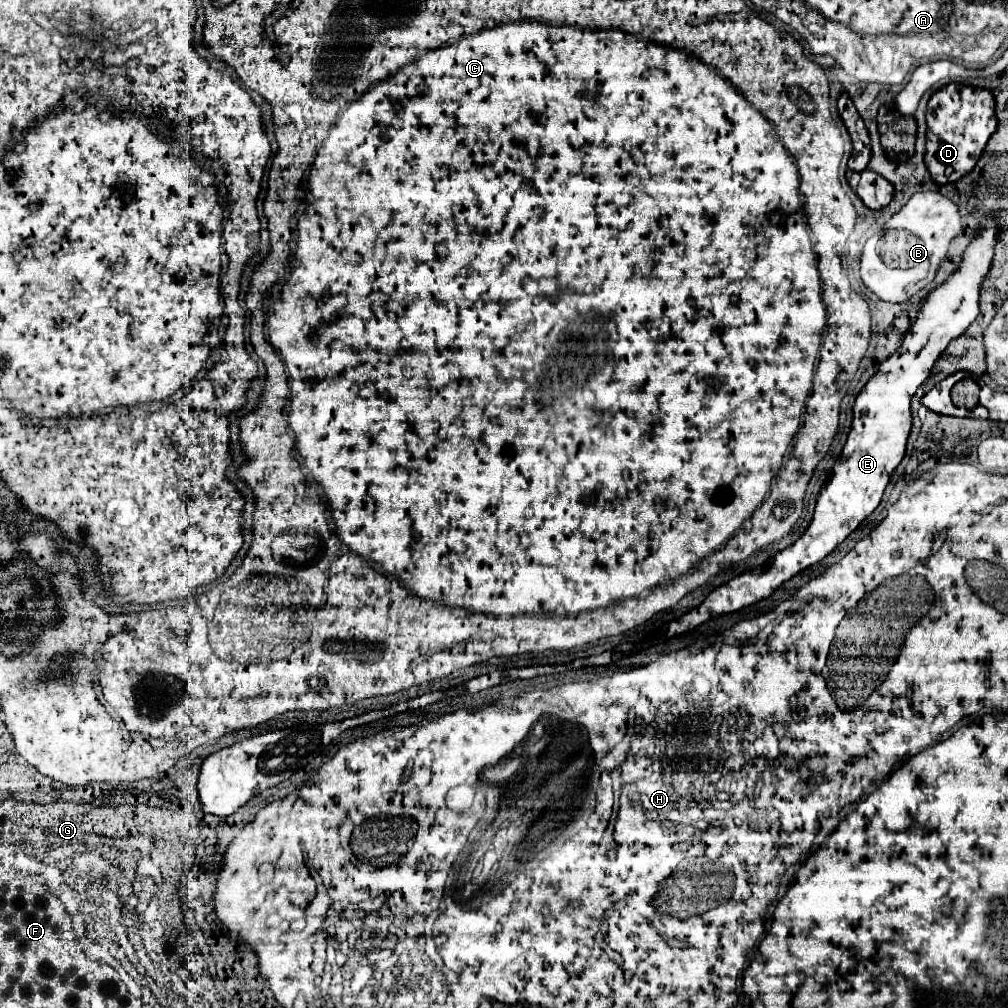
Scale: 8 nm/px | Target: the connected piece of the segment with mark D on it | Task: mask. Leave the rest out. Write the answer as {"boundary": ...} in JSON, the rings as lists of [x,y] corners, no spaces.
{"boundary":[[[947,84],[939,88],[927,104],[927,158],[925,164],[935,182],[941,178],[959,180],[969,174],[981,158],[989,138],[997,130],[995,98],[987,88]]]}

